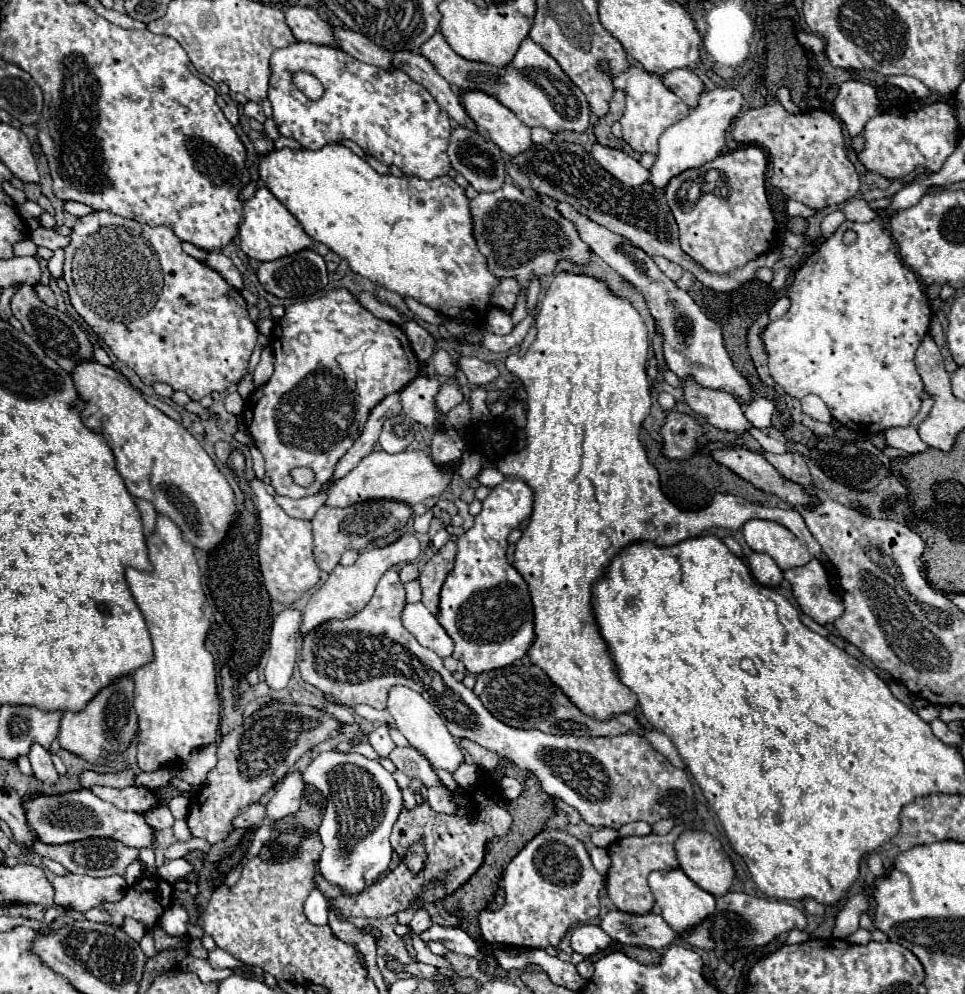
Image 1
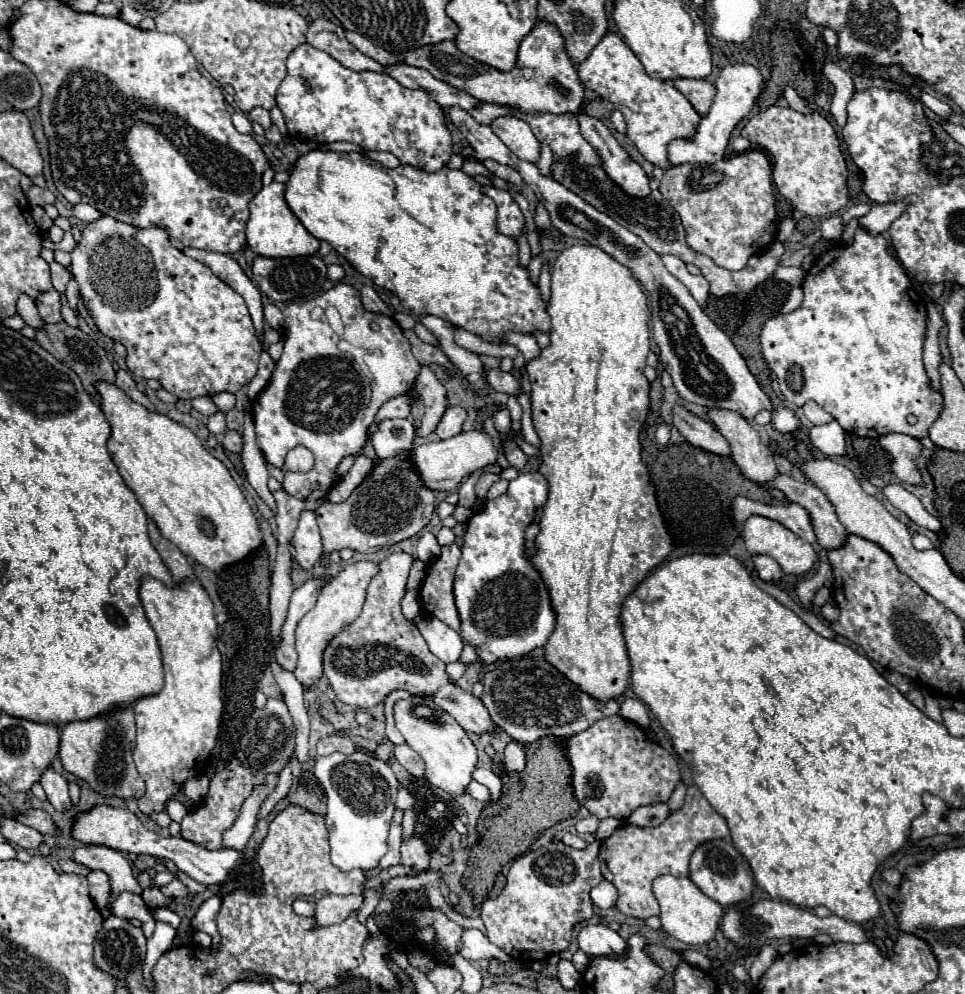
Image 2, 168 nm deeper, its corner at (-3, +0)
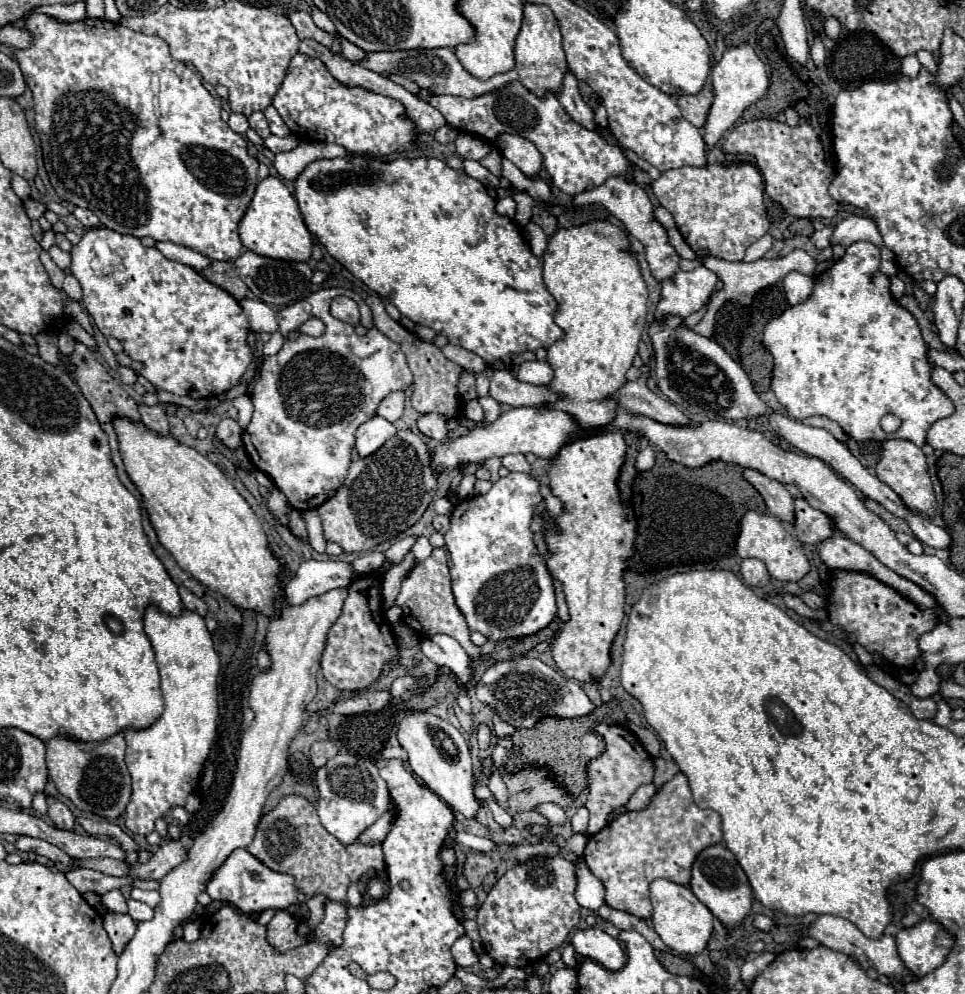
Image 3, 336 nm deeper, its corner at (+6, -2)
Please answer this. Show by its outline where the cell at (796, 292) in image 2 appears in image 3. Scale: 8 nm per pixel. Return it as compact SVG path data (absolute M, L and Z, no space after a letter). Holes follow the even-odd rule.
M790 272L784 278L782 284L784 284L784 294L786 294L788 304L796 306L796 304L804 302L810 296L814 280L810 276L804 276L804 274L798 274L798 272Z

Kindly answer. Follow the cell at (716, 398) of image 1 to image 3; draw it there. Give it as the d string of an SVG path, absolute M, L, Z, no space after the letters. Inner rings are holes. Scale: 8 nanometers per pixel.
M744 468L742 476L762 494L762 498L768 506L768 512L772 516L786 520L786 522L794 520L794 500L790 496L790 492L784 488L784 484L780 484L772 478L766 478L762 472L750 470L750 468Z

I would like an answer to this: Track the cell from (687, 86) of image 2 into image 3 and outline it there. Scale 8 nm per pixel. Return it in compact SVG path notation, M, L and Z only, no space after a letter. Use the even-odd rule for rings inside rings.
M700 90L698 94L682 94L676 96L676 102L688 122L692 122L696 128L702 128L706 122L706 114L712 104L712 90Z

